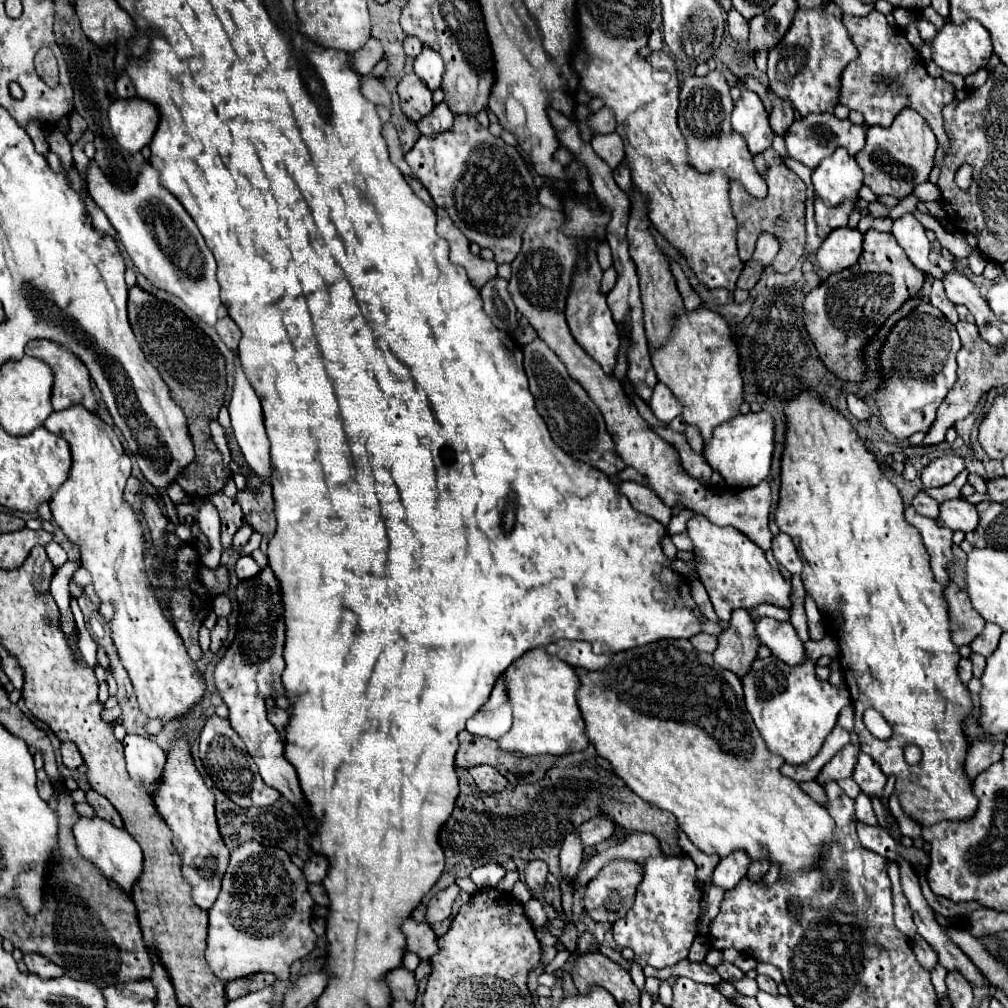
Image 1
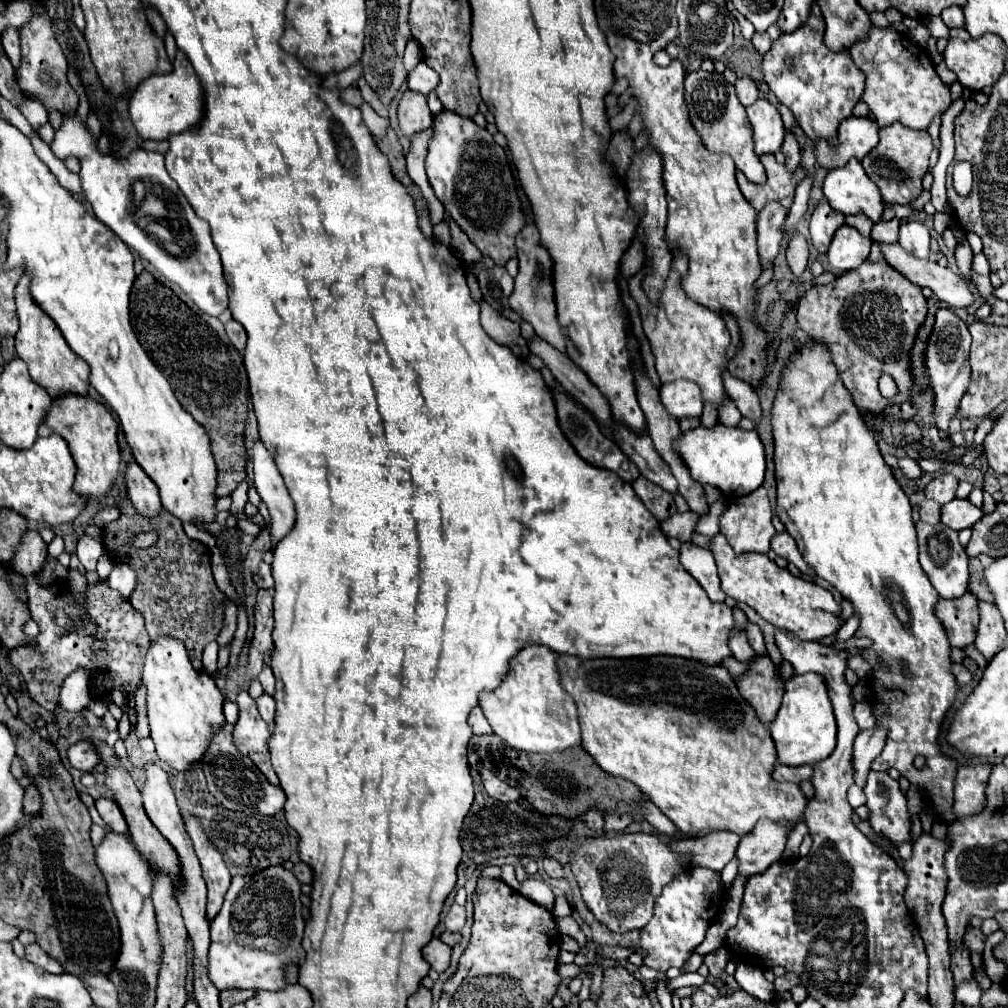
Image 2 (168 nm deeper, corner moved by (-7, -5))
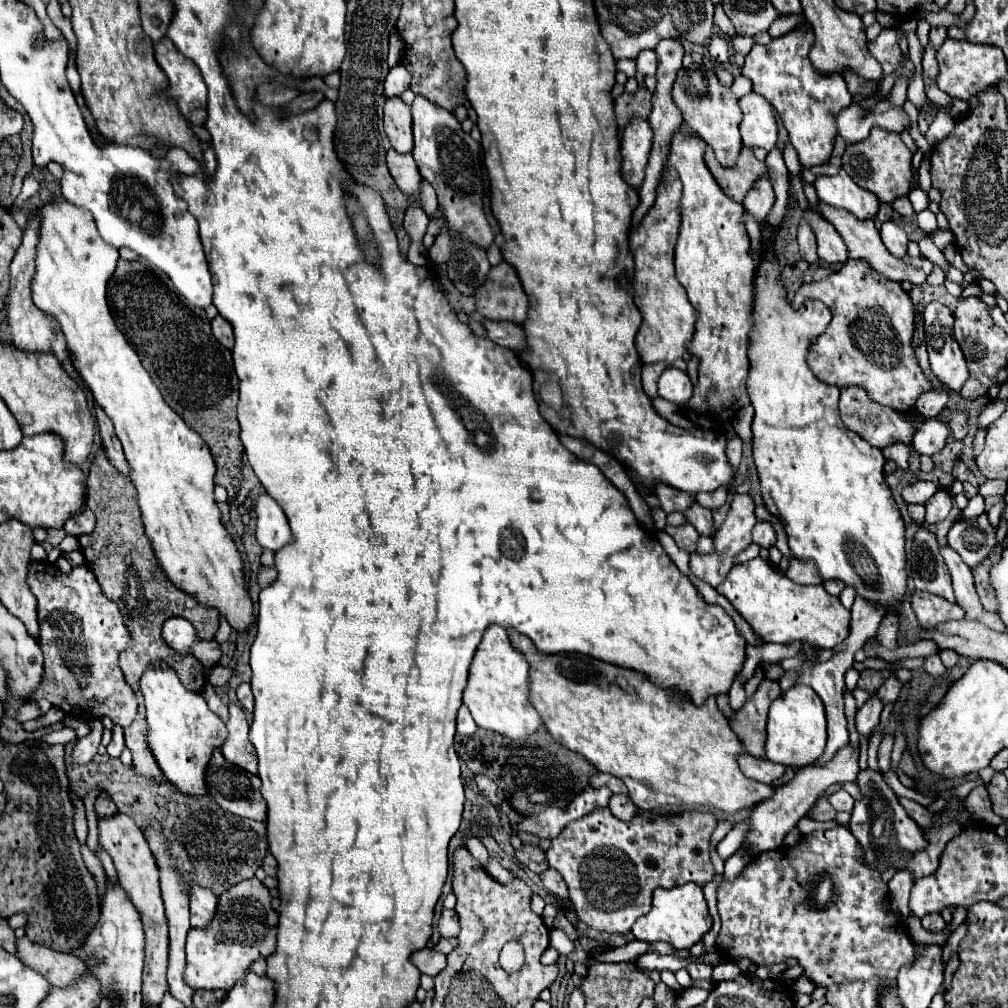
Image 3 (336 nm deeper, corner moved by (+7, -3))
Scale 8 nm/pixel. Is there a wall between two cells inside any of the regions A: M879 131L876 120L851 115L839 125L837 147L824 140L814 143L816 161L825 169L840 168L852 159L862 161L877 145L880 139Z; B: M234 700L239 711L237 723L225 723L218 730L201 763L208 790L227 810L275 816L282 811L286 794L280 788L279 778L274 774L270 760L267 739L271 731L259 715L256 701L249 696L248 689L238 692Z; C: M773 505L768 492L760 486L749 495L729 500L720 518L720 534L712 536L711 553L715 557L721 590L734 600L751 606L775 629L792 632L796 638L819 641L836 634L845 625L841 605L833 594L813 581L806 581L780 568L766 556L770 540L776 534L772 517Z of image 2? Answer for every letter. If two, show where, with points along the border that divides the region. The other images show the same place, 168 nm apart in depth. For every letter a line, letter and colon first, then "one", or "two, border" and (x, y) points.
A: one
B: two, border (234, 725), (231, 737), (236, 749), (246, 755), (272, 784), (279, 786)
C: two, border (720, 532), (735, 553), (757, 551), (765, 554)

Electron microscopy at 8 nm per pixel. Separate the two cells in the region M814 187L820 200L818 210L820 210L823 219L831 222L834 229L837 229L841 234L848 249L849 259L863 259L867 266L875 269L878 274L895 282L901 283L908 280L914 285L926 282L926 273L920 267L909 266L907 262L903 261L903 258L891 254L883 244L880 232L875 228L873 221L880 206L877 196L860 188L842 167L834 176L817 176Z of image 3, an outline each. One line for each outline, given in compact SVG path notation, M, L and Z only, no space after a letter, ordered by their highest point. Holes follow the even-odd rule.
M842 167L834 176L817 176L814 187L820 202L848 210L858 220L873 219L879 211L877 196L860 188Z
M823 202L818 203L818 210L820 210L823 219L831 222L834 229L837 229L839 234L842 236L846 247L848 249L849 259L863 259L866 261L867 266L872 267L878 274L883 275L889 280L895 282L905 282L908 280L911 284L918 285L924 284L925 272L920 267L909 266L907 262L903 261L903 258L891 254L882 242L880 232L875 228L873 219L858 220L851 212L841 208L835 208L829 206Z

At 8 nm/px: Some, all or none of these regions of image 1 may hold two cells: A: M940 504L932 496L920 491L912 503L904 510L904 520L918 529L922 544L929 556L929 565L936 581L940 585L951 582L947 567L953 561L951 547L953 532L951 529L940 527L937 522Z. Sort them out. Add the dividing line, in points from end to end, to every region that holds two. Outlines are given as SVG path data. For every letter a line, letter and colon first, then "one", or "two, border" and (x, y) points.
A: two, border (910, 505), (922, 514), (936, 519)

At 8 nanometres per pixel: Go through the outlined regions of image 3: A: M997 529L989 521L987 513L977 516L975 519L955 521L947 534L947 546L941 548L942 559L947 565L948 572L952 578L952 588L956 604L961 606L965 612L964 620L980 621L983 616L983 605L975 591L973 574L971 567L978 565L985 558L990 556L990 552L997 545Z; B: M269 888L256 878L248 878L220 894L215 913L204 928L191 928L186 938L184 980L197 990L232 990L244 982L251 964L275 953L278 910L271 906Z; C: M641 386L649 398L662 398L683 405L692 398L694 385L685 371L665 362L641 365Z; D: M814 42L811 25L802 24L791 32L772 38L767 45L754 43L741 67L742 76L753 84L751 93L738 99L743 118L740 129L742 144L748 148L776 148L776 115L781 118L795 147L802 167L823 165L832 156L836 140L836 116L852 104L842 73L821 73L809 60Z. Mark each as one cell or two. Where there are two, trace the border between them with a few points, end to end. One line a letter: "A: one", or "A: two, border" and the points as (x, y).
A: two, border (947, 545), (959, 556), (970, 567)
B: one
C: two, border (666, 366), (657, 379), (657, 393), (659, 396)
D: two, border (752, 92), (762, 95), (776, 114)

